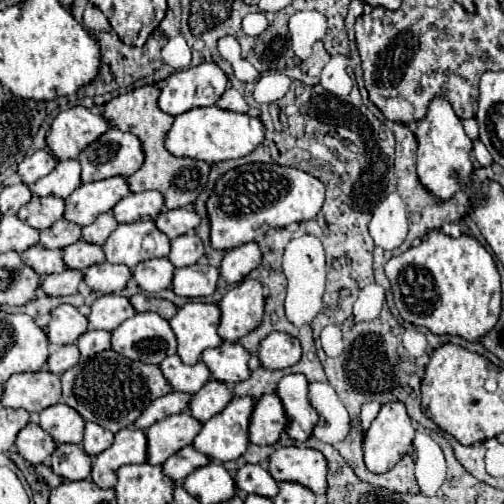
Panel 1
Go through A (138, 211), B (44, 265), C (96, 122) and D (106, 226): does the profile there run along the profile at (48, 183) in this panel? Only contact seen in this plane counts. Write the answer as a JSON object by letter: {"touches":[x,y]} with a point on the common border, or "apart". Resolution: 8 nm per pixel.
{"A":"apart","B":"apart","C":{"touches":[66,159]},"D":"apart"}

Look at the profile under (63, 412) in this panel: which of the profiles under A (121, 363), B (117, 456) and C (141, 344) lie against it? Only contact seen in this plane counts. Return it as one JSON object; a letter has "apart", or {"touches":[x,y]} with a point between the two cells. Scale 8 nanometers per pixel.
{"A":{"touches":[74,409]},"B":"apart","C":"apart"}

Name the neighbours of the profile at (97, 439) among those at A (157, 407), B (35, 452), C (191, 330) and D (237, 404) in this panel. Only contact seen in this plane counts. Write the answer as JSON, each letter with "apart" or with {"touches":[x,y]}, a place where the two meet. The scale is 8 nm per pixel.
{"A":"apart","B":"apart","C":"apart","D":"apart"}

